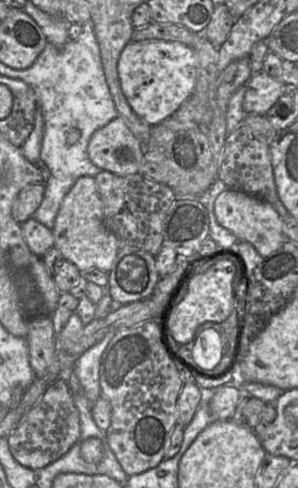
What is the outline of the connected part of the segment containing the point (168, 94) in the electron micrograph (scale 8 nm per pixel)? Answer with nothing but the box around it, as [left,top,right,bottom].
[117,39,198,126]

